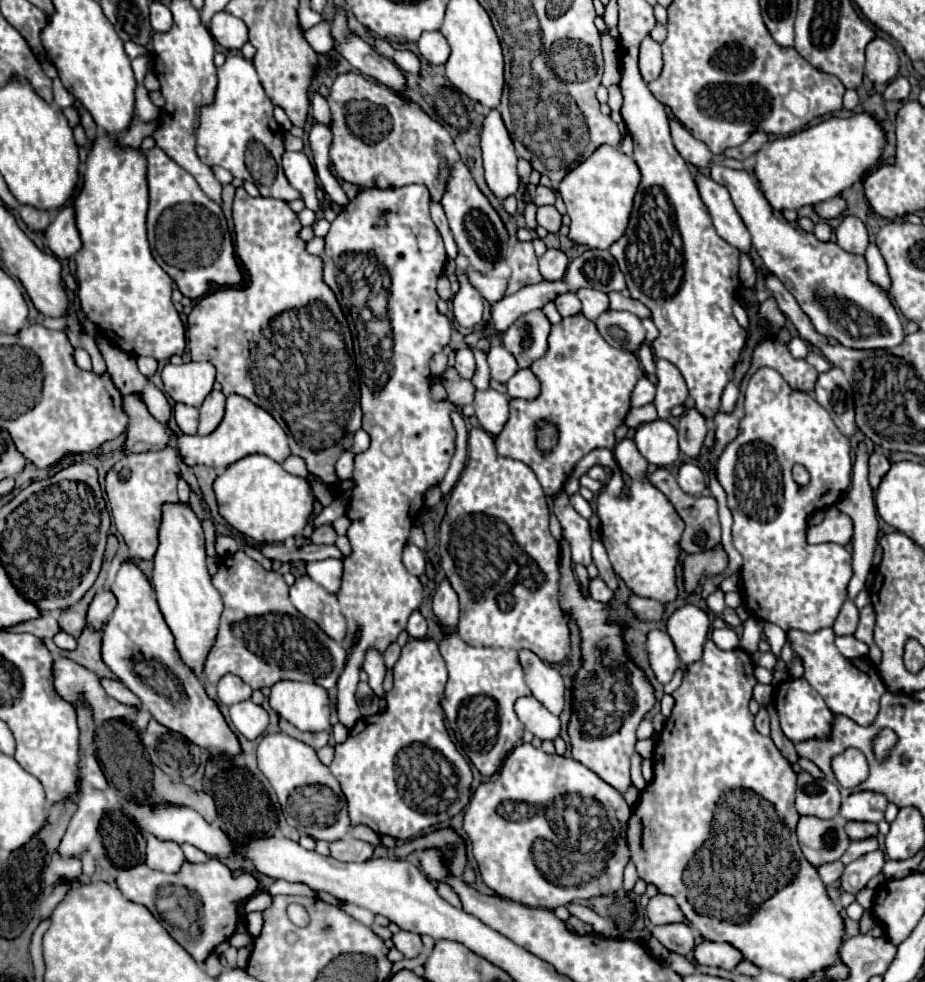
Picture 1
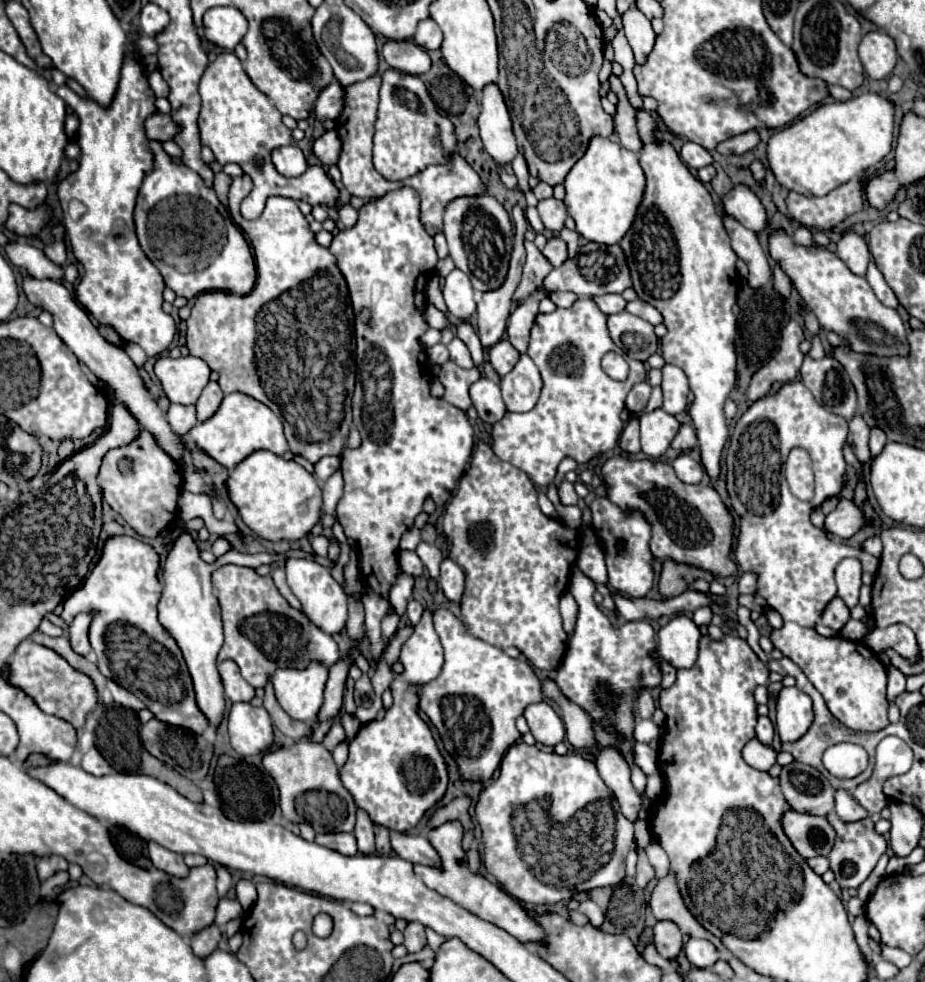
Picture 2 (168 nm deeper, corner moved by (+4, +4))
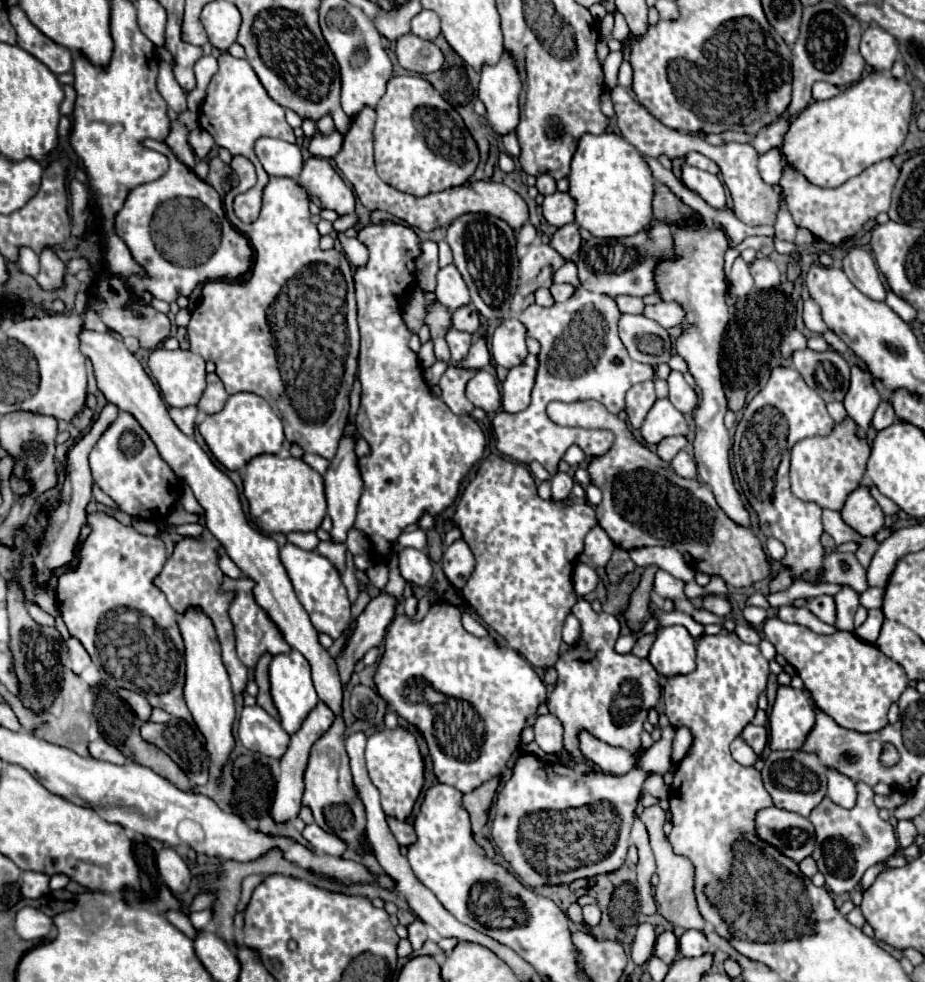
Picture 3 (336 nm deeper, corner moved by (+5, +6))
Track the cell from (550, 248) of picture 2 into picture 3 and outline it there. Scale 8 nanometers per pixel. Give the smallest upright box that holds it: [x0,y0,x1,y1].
[550,223,582,259]

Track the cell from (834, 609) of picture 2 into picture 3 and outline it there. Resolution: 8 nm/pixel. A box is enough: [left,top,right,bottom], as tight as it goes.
[808,595,836,625]

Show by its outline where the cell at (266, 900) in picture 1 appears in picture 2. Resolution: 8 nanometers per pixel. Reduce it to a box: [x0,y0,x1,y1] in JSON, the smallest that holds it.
[215,899,243,927]

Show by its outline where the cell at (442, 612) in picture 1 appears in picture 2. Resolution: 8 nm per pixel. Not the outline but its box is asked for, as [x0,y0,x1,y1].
[439,559,465,603]

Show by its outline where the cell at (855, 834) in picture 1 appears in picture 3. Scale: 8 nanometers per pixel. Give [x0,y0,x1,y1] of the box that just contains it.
[828,769,856,809]

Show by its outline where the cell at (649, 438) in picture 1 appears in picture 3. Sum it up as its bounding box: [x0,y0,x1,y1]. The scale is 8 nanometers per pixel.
[640,399,688,445]

